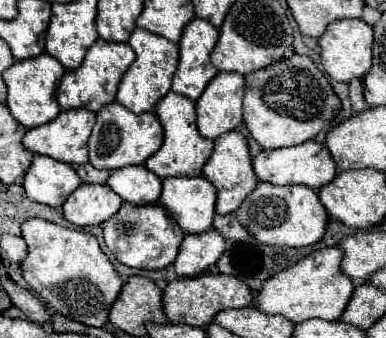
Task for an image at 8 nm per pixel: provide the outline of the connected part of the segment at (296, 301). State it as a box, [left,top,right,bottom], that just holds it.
[258,248,354,322]

